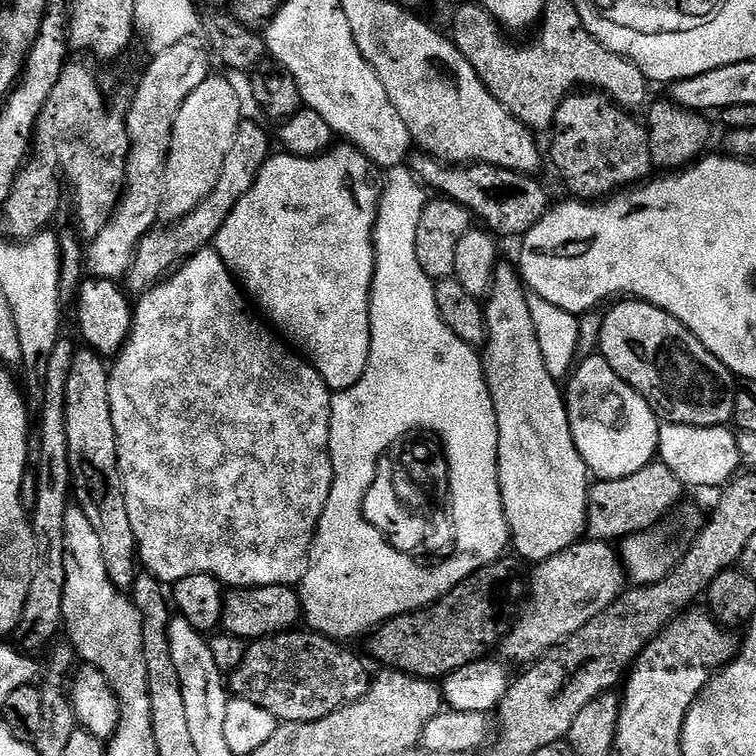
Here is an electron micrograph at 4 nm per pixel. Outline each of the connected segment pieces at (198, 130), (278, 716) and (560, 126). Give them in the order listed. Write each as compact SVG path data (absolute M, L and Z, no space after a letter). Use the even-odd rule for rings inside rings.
M209 75L186 98L172 127L171 150L166 162L164 197L160 220L179 222L190 215L218 186L226 155L233 148L238 126L242 122L240 105L233 87L224 76Z
M285 630L274 636L251 641L246 650L246 658L242 658L242 662L230 673L230 692L235 699L254 702L254 706L268 710L277 722L285 724L318 722L339 709L360 701L371 688L371 675L368 676L363 662L346 649L349 647L318 632L300 631Z
M577 90L568 96L558 108L556 121L552 123L552 164L558 175L564 179L573 197L585 202L600 202L613 194L627 190L641 182L647 181L653 175L654 165L650 146L648 145L648 130L640 124L633 113L615 104L610 97L599 90Z

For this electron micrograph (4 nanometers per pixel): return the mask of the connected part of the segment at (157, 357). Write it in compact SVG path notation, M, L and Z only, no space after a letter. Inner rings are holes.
M209 246L194 253L171 275L135 301L132 333L128 336L123 351L115 357L108 374L110 418L114 418L118 466L126 494L126 514L130 514L130 526L134 526L138 560L143 567L144 564L148 567L145 569L151 575L168 586L190 574L210 574L232 590L265 588L279 584L299 585L308 569L312 539L316 536L322 510L326 510L326 498L330 498L330 486L334 482L334 466L330 458L330 410L334 393L326 386L316 367L303 355L293 351L253 311L250 304L248 309L247 303L249 301L241 285L226 266L226 262L222 262L215 247Z

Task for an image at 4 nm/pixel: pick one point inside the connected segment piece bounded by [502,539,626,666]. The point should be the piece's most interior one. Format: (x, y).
(572, 588)

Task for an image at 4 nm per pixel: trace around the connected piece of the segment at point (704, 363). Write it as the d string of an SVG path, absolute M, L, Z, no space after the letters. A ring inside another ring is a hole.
M631 298L613 303L607 311L603 313L599 355L610 362L618 378L625 380L633 390L642 394L642 398L646 398L661 421L682 426L728 426L733 423L736 415L737 377L717 356L710 354L710 350L706 350L695 334L682 322L678 322L678 318L644 300Z

